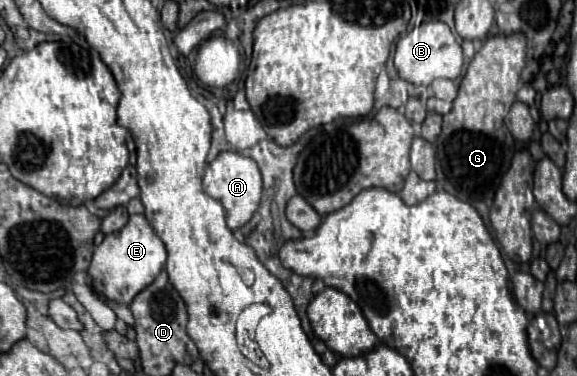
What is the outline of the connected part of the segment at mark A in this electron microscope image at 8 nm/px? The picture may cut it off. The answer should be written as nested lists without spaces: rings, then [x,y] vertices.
[[[248,148],[245,149],[248,156],[243,156],[239,152],[221,152],[207,166],[205,176],[203,176],[203,190],[213,200],[221,202],[221,206],[225,208],[229,230],[237,230],[237,228],[245,226],[251,220],[251,216],[257,210],[259,200],[261,200],[261,172],[257,168],[257,162],[249,158]]]

